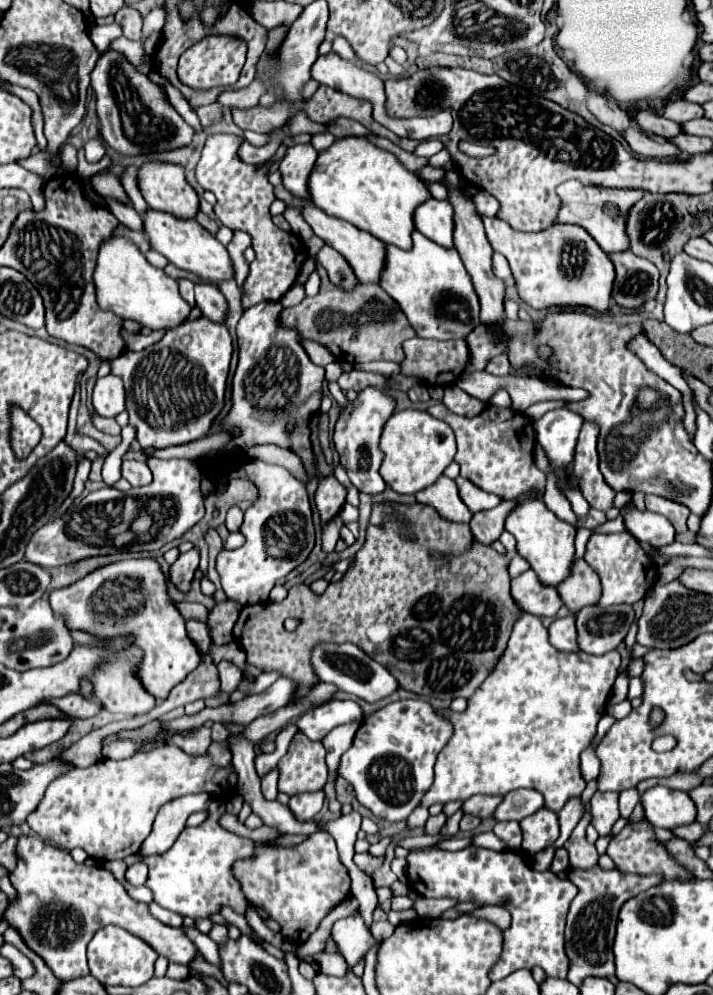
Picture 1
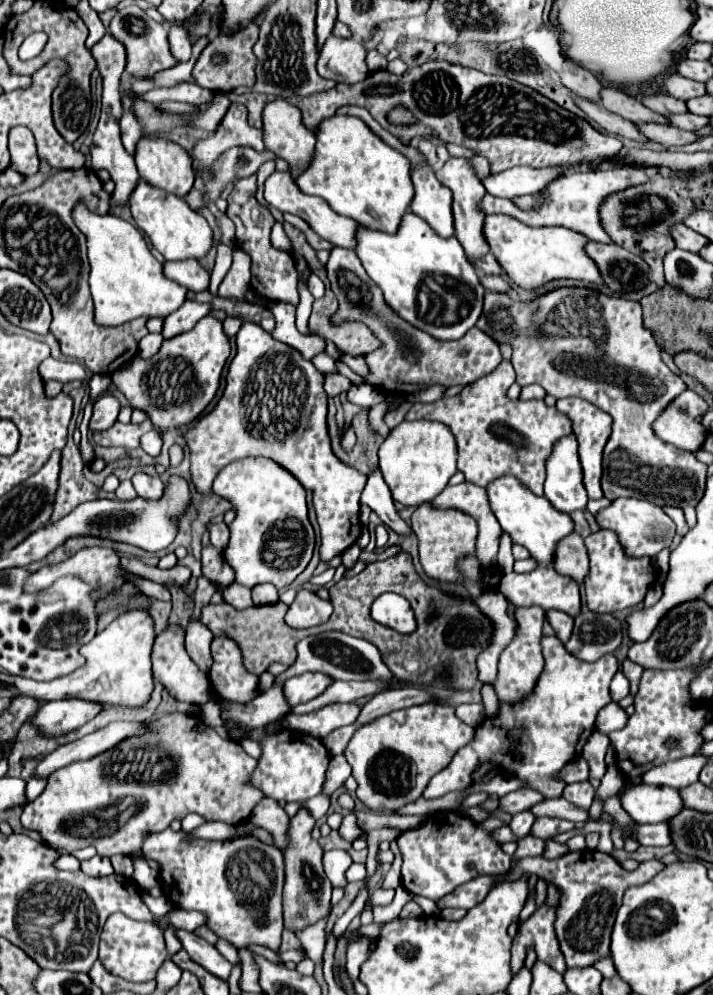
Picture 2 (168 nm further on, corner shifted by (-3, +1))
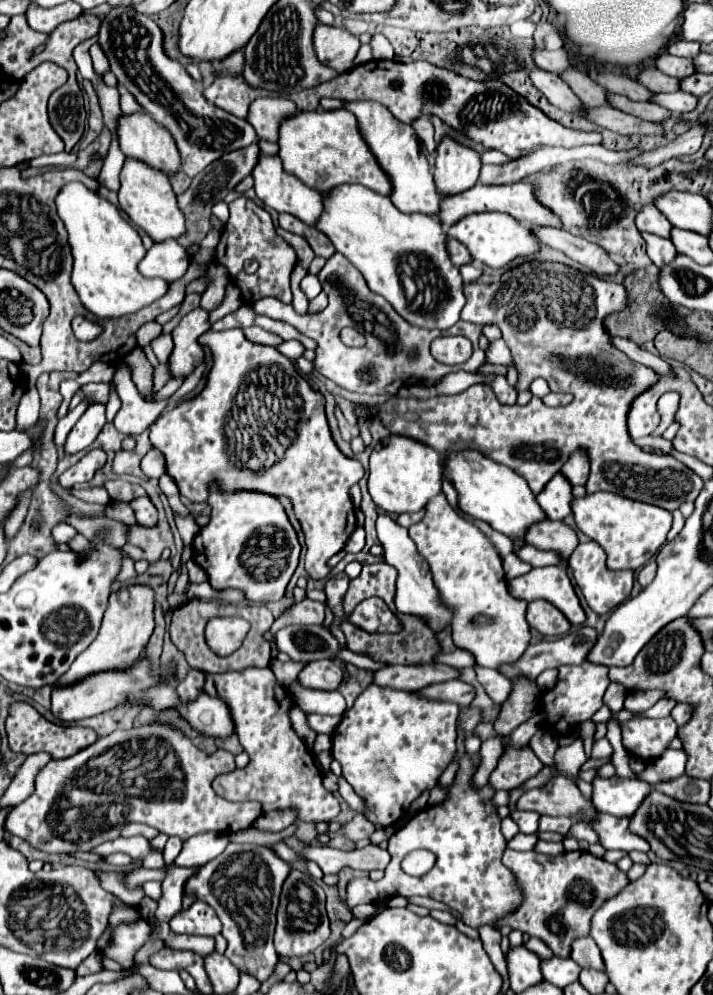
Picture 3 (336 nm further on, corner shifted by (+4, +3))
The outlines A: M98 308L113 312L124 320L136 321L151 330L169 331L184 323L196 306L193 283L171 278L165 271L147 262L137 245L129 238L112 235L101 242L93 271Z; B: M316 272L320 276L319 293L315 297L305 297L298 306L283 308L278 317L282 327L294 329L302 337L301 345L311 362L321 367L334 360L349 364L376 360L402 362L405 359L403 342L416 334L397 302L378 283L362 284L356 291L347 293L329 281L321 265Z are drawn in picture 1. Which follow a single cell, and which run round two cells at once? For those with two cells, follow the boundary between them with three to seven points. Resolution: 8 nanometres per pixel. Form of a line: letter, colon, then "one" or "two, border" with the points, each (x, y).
A: two, border (177, 280), (180, 295), (192, 308)
B: two, border (302, 338), (321, 343), (336, 359)

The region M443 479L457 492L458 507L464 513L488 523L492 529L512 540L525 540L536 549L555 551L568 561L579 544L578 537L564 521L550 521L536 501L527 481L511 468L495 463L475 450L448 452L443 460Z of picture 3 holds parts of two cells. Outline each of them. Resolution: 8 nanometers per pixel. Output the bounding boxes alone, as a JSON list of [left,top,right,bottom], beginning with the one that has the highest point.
[[442,449,546,540],[524,519,579,561]]

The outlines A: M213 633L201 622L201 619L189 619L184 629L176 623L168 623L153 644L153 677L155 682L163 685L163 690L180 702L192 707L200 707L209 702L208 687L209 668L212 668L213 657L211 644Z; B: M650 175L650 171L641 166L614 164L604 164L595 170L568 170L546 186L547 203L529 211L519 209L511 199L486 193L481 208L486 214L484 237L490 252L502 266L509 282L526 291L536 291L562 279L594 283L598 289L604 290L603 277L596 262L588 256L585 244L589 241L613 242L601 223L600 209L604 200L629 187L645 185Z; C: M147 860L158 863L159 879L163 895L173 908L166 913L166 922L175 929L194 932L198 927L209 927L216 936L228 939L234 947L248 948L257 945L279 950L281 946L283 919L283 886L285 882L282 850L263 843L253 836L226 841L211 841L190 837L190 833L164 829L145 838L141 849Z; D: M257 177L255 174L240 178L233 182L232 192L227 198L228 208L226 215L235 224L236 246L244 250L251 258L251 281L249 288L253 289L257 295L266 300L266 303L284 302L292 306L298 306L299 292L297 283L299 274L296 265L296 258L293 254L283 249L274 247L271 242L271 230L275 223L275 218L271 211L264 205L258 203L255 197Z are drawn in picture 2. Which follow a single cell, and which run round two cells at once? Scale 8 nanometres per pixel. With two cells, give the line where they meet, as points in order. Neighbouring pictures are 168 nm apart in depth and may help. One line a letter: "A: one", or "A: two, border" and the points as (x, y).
A: two, border (185, 634), (185, 651), (191, 660), (208, 676)
B: two, border (486, 215), (490, 213), (509, 214), (532, 226), (566, 226), (579, 231), (589, 240)
C: two, border (173, 908), (198, 910), (206, 919), (205, 925)
D: one

